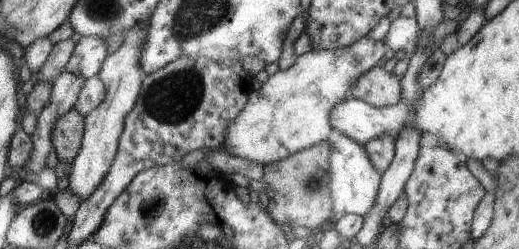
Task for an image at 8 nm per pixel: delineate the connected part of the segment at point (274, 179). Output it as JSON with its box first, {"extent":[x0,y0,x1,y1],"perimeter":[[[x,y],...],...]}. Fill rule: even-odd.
{"extent":[261,140,335,231],"perimeter":[[[324,140],[303,148],[280,162],[263,166],[264,176],[261,181],[266,184],[269,196],[266,210],[278,225],[288,224],[291,228],[304,227],[318,231],[322,222],[335,214],[328,188],[330,151],[327,140]]]}

